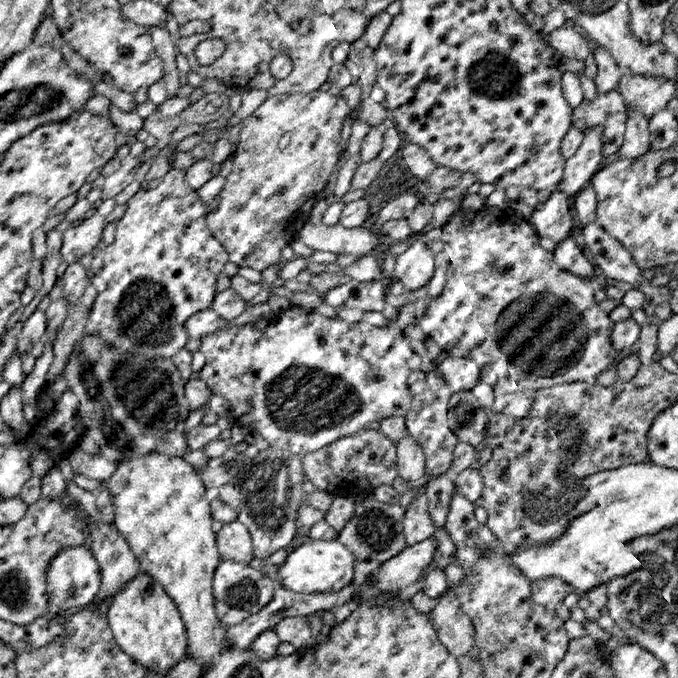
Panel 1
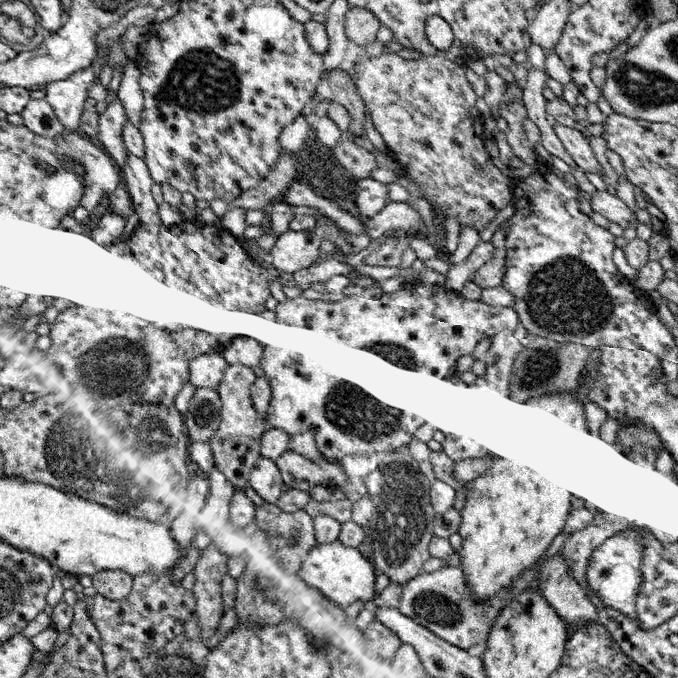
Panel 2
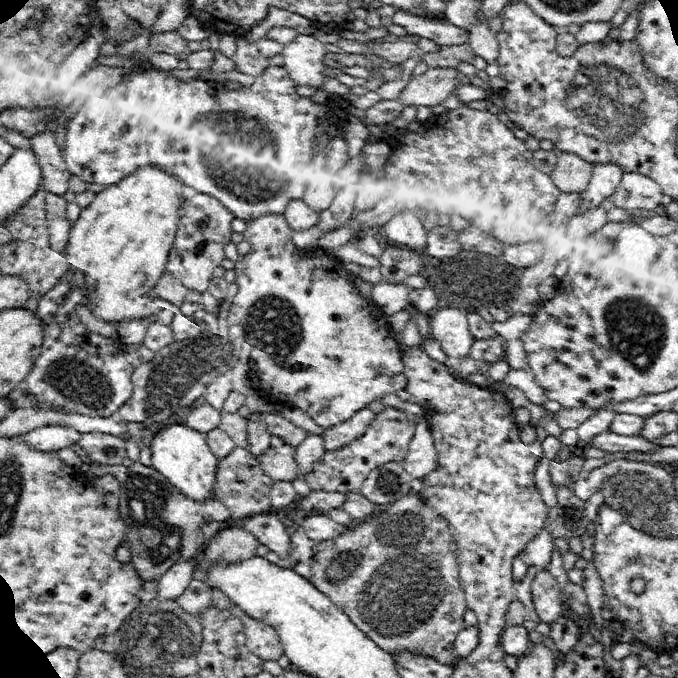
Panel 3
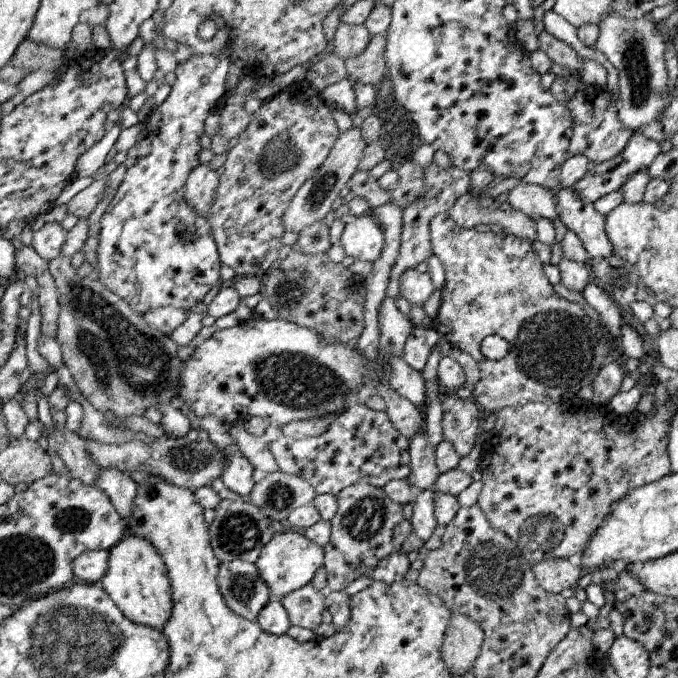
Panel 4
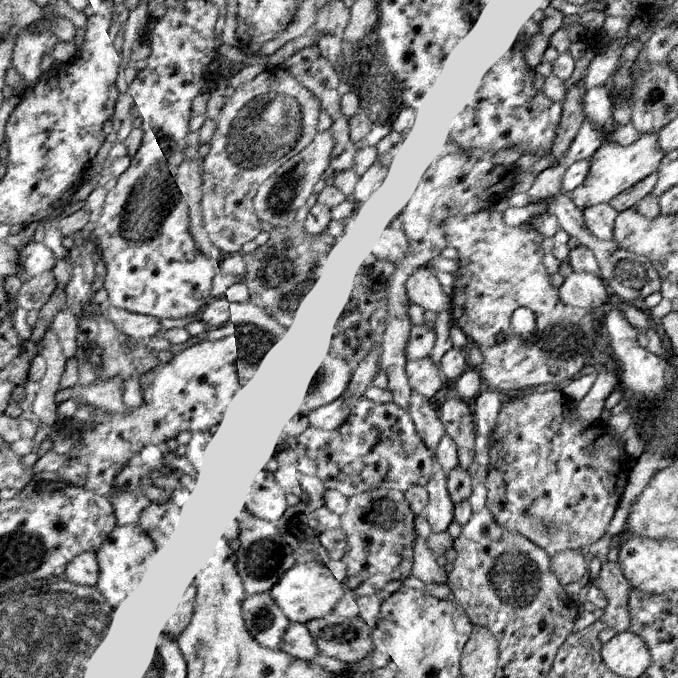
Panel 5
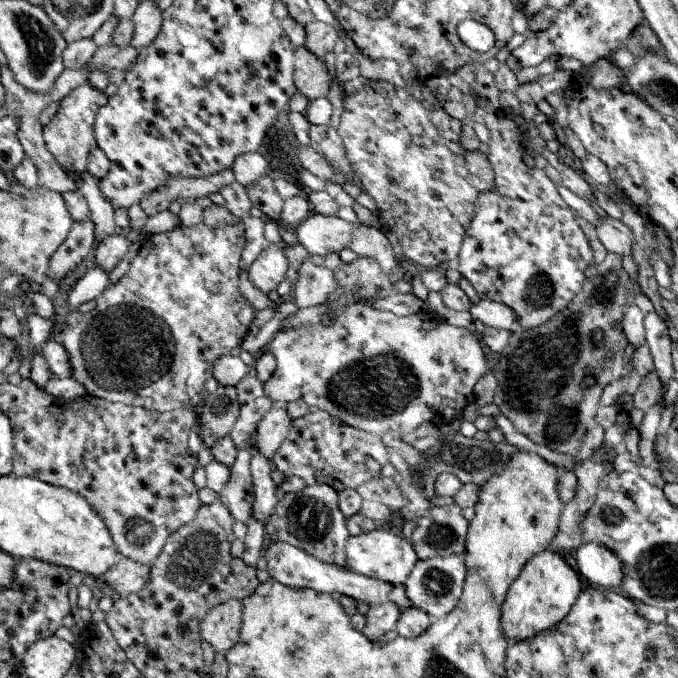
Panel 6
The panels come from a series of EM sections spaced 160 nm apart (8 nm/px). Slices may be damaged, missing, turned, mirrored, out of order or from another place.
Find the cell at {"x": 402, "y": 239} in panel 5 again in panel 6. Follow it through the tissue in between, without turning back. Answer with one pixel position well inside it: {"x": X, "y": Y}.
{"x": 320, "y": 234}

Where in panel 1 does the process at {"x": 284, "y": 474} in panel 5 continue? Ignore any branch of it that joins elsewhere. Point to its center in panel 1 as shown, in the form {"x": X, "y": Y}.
{"x": 355, "y": 466}

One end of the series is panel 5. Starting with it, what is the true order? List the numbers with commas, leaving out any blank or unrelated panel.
5, 4, 6, 1, 2, 3

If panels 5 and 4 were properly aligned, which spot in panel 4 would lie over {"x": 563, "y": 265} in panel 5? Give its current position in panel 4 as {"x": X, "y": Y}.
{"x": 555, "y": 272}

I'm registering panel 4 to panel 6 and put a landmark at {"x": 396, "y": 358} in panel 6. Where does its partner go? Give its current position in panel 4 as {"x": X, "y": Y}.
{"x": 281, "y": 358}

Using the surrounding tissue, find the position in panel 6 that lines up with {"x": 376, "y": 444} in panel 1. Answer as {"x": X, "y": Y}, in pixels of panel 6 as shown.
{"x": 309, "y": 432}

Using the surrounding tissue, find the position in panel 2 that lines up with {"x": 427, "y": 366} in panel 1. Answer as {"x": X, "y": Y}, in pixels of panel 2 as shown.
{"x": 247, "y": 370}

